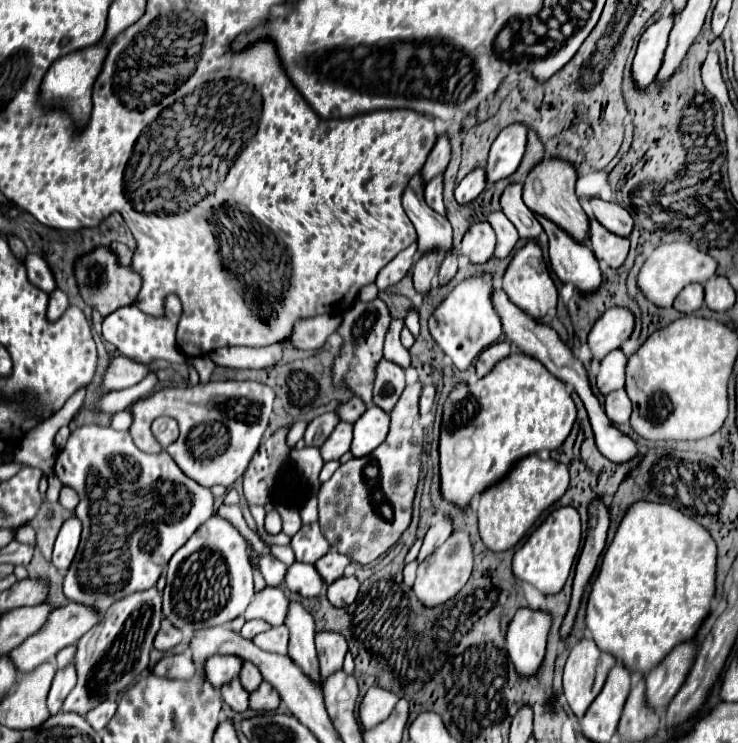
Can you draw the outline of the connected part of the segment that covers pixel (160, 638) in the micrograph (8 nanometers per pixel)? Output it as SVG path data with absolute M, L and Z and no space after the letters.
M162 619L162 627L160 627L160 631L156 633L156 639L154 639L154 647L158 651L170 651L180 641L182 641L182 631L178 627L174 627L168 619Z

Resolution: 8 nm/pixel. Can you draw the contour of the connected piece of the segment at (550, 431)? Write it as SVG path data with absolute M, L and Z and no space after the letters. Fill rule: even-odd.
M512 353L512 357L502 359L486 377L478 379L474 385L456 385L444 403L444 423L448 423L448 427L442 427L440 439L440 445L448 447L442 449L440 465L444 497L458 507L466 507L476 491L484 491L502 479L518 459L542 449L558 449L568 437L574 421L576 405L566 389L566 383L556 379L538 359L532 359L524 353ZM452 423L460 423L460 427L452 431Z

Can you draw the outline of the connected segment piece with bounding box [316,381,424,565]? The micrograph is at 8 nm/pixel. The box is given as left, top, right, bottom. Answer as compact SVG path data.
M416 381L408 385L398 399L396 407L392 409L390 417L390 433L386 441L372 451L366 457L352 459L326 481L318 489L318 511L320 511L320 527L324 537L330 541L332 549L336 549L342 555L348 555L352 561L360 565L368 565L376 561L380 555L384 555L408 529L412 521L412 503L416 495L416 487L422 473L422 453L424 453L424 429L420 427L420 411L418 411L418 399L420 399L422 383Z

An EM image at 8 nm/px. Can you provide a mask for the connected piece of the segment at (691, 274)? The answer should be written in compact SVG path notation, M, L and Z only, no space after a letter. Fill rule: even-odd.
M686 241L668 243L668 245L660 245L658 249L654 249L654 253L646 259L646 263L638 275L638 285L640 285L642 293L658 307L672 307L676 295L686 285L708 281L716 273L716 267L718 267L716 259L710 257L708 253L700 251L696 245L686 243Z

